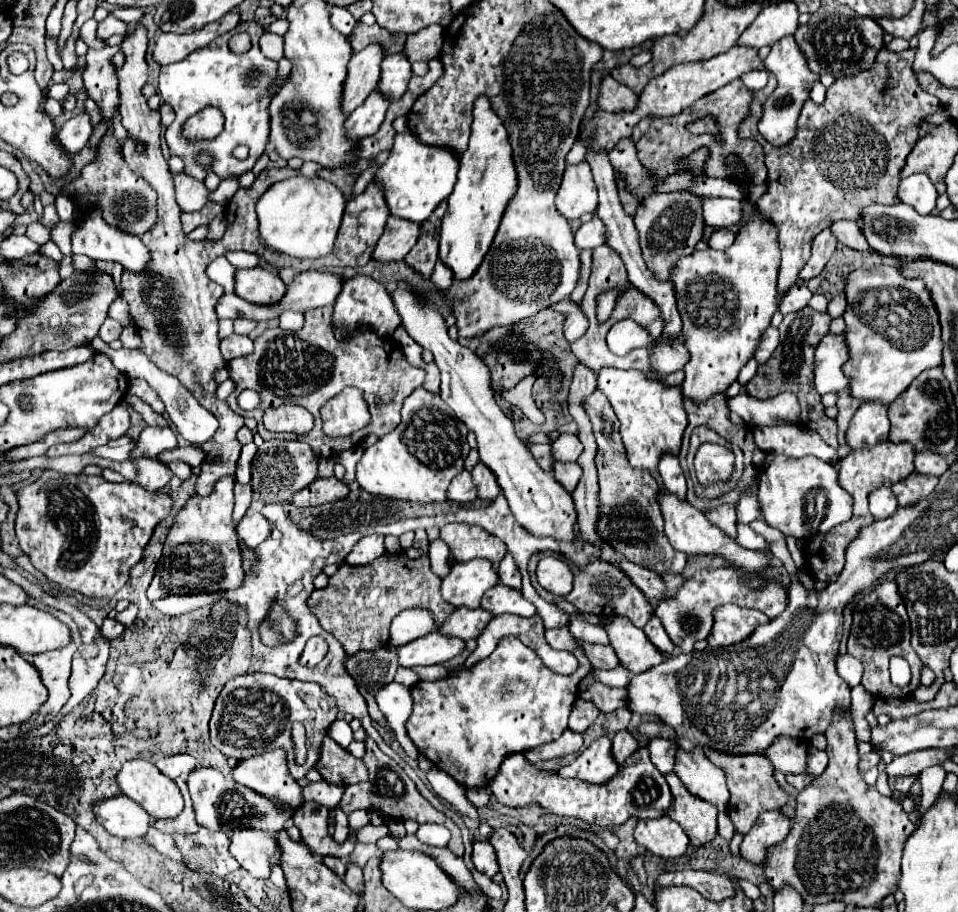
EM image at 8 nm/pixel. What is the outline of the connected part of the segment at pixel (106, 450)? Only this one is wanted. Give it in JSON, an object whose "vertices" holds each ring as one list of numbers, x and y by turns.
{"vertices":[[128,443,126,447,108,447,108,445,102,445,102,447,96,447,94,451,90,451,94,457,104,457,104,459,112,459,112,461,126,461,130,451,132,451,134,443]]}

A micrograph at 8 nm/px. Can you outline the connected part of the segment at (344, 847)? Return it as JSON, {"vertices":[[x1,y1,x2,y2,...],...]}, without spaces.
{"vertices":[[306,803,292,815,294,825,302,833,302,841,308,845,308,849,314,855,332,855,332,857,350,857,354,843,346,839,344,843,338,843,328,833,328,809,318,803]]}

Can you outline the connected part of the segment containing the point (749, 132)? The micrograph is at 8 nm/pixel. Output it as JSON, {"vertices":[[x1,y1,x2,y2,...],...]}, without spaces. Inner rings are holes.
{"vertices":[[882,49,876,57,876,63,868,71,860,71,852,77,840,77,836,83,828,89,824,105,814,105,810,99,802,107,802,115,798,117,796,135,790,143,774,147,768,143,756,129,756,123,762,116,764,103,768,95,776,87,776,77,768,77,768,85,760,91,754,91,754,99,750,105,748,117,740,123,740,137,752,137,758,143,764,145,766,151,766,165,768,165,768,191,760,197,756,203,756,209,764,219,770,219,770,223,778,229,778,243,782,253,780,273,778,273,778,301,782,295,798,281,800,269,806,265,806,259,810,257,810,245,812,239,826,229,830,223,838,219,852,219,858,221,858,215,862,215,862,207,870,205,894,205,898,203,898,173,904,165,906,155,914,147,918,139,918,125,922,117,936,113,940,109,940,101,934,99,934,95,922,91,914,71,914,49,908,49,904,53,888,53],[890,85,888,93,882,93,884,87]]}

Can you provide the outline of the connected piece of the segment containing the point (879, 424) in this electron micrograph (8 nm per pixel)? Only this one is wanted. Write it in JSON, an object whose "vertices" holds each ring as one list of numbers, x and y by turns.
{"vertices":[[862,403,850,421,846,441,852,449,862,445,876,445,888,439,888,431,888,407,882,407,882,403]]}

